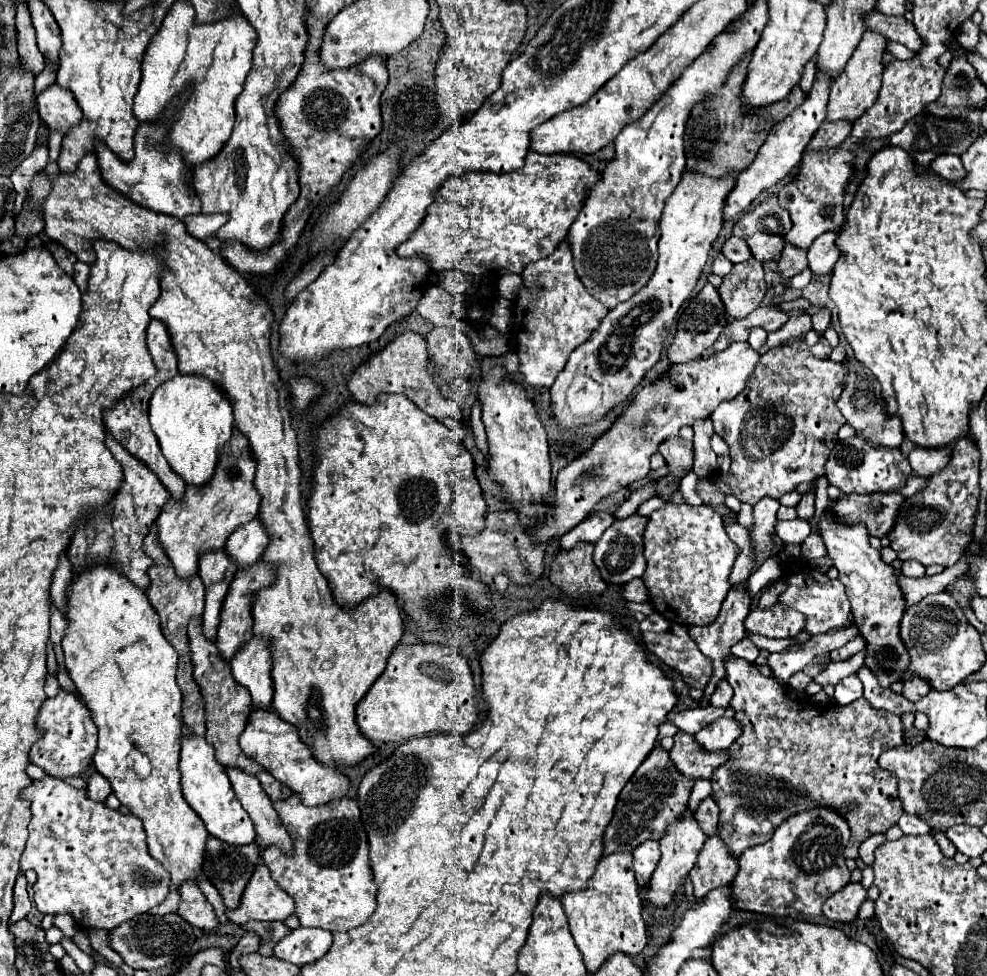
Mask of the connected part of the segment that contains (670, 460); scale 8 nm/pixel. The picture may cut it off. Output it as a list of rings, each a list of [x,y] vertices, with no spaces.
[[[669,438],[667,442],[661,442],[659,452],[667,462],[667,476],[673,476],[675,482],[681,482],[681,478],[693,470],[695,450],[691,442],[685,442],[681,438]]]

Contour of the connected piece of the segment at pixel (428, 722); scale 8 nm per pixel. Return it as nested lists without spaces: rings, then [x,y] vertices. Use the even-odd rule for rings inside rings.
[[[397,644],[383,674],[367,690],[367,694],[357,704],[357,726],[361,734],[373,742],[381,744],[401,744],[409,738],[421,738],[425,734],[447,732],[447,734],[467,734],[479,718],[479,706],[475,702],[475,684],[467,664],[467,658],[455,652],[447,644]]]

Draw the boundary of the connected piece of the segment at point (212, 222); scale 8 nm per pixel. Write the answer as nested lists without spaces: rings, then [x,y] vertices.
[[[191,214],[183,222],[191,236],[203,242],[211,242],[217,230],[227,222],[227,214]]]

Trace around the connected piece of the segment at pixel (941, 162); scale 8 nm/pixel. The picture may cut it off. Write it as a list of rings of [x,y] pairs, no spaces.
[[[943,154],[943,156],[935,158],[931,162],[931,170],[937,172],[941,178],[951,180],[951,182],[961,182],[967,176],[967,172],[961,164],[961,158],[953,156],[953,154]]]

